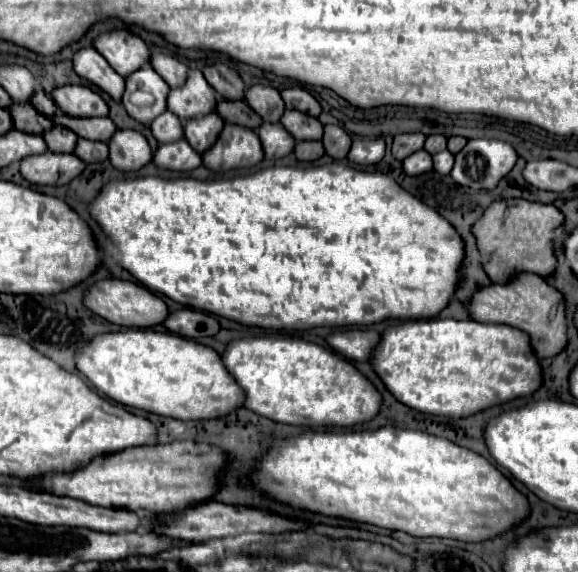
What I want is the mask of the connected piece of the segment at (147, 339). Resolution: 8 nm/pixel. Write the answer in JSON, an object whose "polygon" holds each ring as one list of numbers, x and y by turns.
{"polygon":[[122,329,108,331,106,335,96,335,94,339,90,339,90,343,84,343,82,349,76,351,74,361,76,369,106,397,126,407,142,409,156,415,166,415,182,421,212,419,230,413,244,401,240,387,236,387,234,379,226,373,220,355,214,349,160,329]]}

